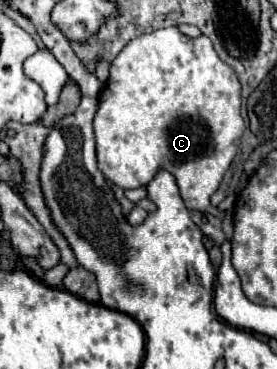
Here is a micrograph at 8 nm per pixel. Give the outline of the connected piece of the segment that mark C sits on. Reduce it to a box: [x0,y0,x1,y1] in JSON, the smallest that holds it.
[93,27,245,211]

